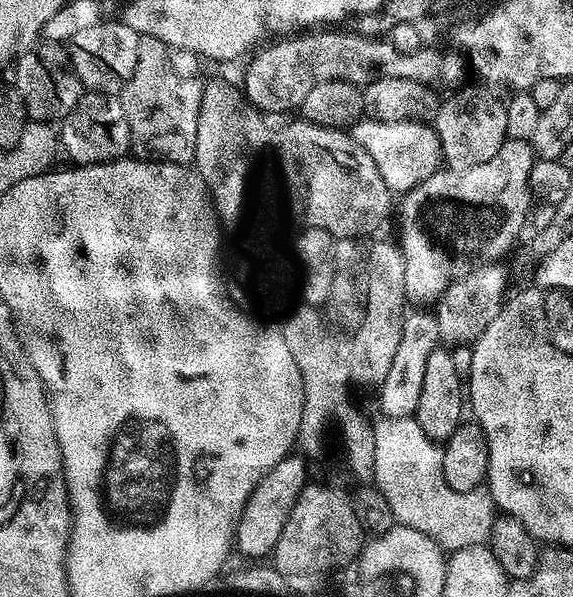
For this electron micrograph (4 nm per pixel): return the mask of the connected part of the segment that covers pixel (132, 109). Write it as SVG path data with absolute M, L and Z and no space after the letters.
M142 36L137 48L137 68L121 91L125 120L129 120L131 133L130 153L144 162L172 162L178 166L191 166L197 152L197 116L201 108L204 79L199 78L200 59L193 52L173 48L165 40Z

